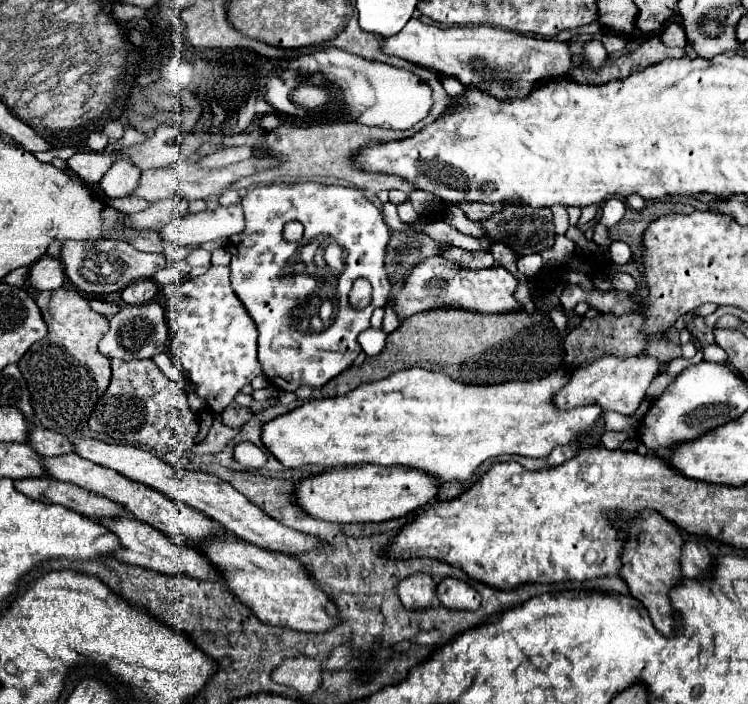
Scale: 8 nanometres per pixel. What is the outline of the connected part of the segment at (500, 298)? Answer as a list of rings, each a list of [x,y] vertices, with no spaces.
[[[443,256],[427,258],[409,274],[403,290],[395,296],[395,314],[403,320],[417,312],[439,310],[439,308],[459,308],[477,314],[511,314],[523,312],[523,304],[515,298],[519,280],[503,266],[491,266],[481,270],[461,268]]]

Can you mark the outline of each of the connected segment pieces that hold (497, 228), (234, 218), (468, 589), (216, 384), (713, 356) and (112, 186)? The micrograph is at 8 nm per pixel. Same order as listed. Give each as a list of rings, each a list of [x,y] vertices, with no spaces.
[[[507,206],[501,212],[495,212],[489,218],[475,222],[479,228],[483,228],[483,236],[489,242],[505,242],[511,246],[511,250],[517,256],[531,256],[541,254],[545,248],[551,248],[555,242],[555,226],[553,226],[553,214],[551,208],[543,210],[531,210],[529,206]]]
[[[235,204],[235,206],[221,206],[217,212],[205,210],[201,214],[185,214],[173,220],[159,234],[163,240],[169,240],[177,246],[189,246],[217,238],[229,238],[233,234],[239,234],[241,230],[243,230],[243,208],[241,204]]]
[[[443,578],[437,586],[439,602],[451,610],[477,610],[481,604],[481,594],[465,580]]]
[[[211,266],[205,274],[201,274],[201,276],[197,276],[197,278],[185,280],[166,300],[166,307],[169,308],[169,312],[167,312],[167,328],[169,328],[169,336],[171,336],[171,345],[169,347],[171,354],[173,354],[173,358],[179,360],[179,364],[183,366],[183,370],[185,370],[189,382],[195,386],[195,394],[209,406],[209,410],[211,410],[215,416],[221,416],[221,412],[223,412],[231,402],[235,402],[235,396],[241,392],[241,388],[247,386],[255,376],[259,376],[259,374],[263,372],[261,366],[259,366],[259,360],[257,360],[257,328],[255,328],[255,322],[251,320],[251,316],[247,314],[245,306],[239,302],[239,298],[237,298],[235,292],[231,290],[229,274],[231,274],[229,266]]]
[[[709,344],[703,348],[705,360],[707,362],[717,362],[717,364],[725,364],[727,362],[727,354],[723,352],[723,348],[719,348],[717,344]]]
[[[119,154],[119,158],[115,158],[111,168],[103,176],[101,188],[109,198],[129,196],[139,182],[139,174],[141,170],[131,162],[131,158],[125,154]]]

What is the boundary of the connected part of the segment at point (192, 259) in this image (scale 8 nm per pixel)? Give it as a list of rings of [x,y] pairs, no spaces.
[[[199,248],[199,254],[189,256],[189,264],[191,266],[211,266],[211,252]]]

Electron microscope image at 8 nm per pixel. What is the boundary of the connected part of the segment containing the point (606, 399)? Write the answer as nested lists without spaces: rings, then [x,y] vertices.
[[[605,356],[595,360],[585,368],[575,368],[569,384],[555,396],[555,404],[559,408],[583,406],[583,404],[599,404],[603,410],[615,410],[619,414],[633,414],[645,398],[645,392],[653,378],[659,376],[661,362],[653,356],[633,356],[633,358],[619,358],[619,356]]]

